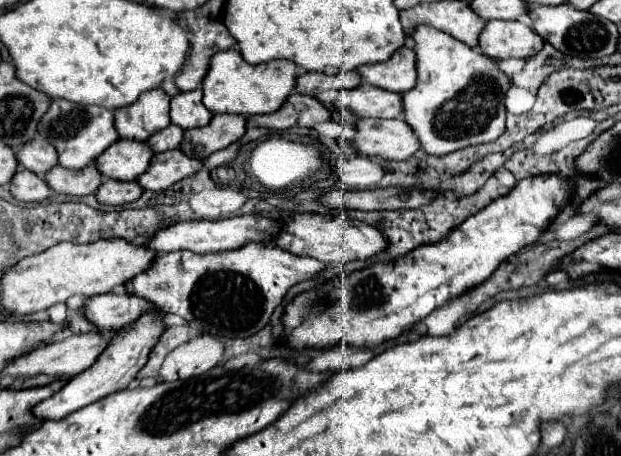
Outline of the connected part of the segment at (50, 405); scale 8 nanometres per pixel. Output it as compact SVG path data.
M159 311L145 313L139 321L131 323L129 329L127 327L121 329L113 337L113 341L109 343L109 347L101 353L101 357L97 359L97 363L93 367L89 367L87 371L75 375L71 381L67 381L57 395L41 401L33 409L33 413L37 417L45 417L45 419L63 419L63 415L69 415L69 413L73 413L73 411L77 411L77 409L81 409L85 405L91 405L93 401L99 401L101 397L107 397L109 393L115 393L115 391L125 389L135 379L135 375L143 367L143 363L147 363L149 351L157 343L157 337L165 331L163 325L155 323L155 315L157 313Z

